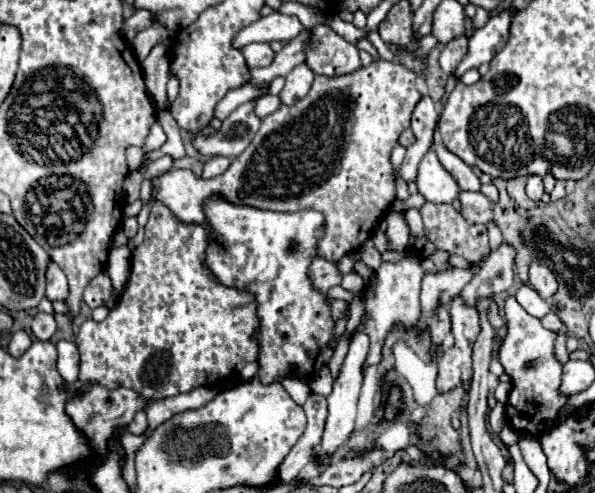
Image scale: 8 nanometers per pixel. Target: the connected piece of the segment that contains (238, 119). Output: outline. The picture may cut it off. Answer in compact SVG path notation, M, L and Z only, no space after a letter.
M254 101L234 109L214 135L198 135L194 147L204 155L238 157L260 129L260 117L254 113Z

